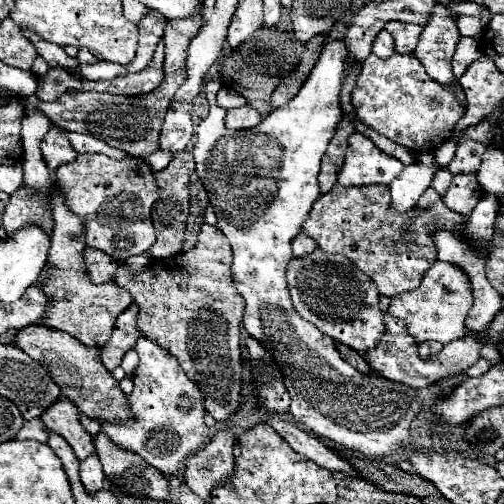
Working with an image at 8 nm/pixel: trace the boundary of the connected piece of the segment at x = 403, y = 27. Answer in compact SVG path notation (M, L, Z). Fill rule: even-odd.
M387 22L385 30L393 36L397 54L411 54L417 46L419 34L423 32L423 26L405 24L405 22Z

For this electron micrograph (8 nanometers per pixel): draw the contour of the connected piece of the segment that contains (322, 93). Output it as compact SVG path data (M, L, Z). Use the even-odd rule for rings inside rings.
M341 40L329 42L315 68L311 70L307 82L299 90L299 94L285 106L271 110L255 128L233 132L223 124L223 108L213 106L207 118L197 126L197 142L193 148L193 158L197 164L197 176L203 182L209 202L217 214L217 228L229 238L233 250L231 272L237 286L237 292L245 298L245 316L243 328L255 340L259 340L267 352L271 352L275 364L283 374L285 388L291 396L291 416L303 428L333 440L349 450L359 450L365 456L385 456L395 448L413 448L409 442L409 424L421 410L421 398L415 388L393 382L393 390L381 390L379 378L369 378L367 374L357 372L353 366L341 360L333 338L321 334L311 322L303 320L295 308L291 306L291 298L287 296L287 280L285 270L287 262L293 258L291 240L301 232L301 226L309 218L313 202L321 196L317 174L321 158L331 142L337 124L345 116L339 92L345 74L345 54L347 48ZM253 178L269 178L275 182L253 182Z

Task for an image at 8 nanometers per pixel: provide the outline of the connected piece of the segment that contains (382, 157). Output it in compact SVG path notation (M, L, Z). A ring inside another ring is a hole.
M353 132L349 136L349 148L337 184L341 186L391 184L391 180L401 170L403 164L397 158L383 154L367 136Z

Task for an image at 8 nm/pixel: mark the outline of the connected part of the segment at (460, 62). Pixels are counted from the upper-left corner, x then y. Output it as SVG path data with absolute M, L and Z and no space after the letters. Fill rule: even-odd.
M461 38L453 54L453 76L459 80L471 62L483 56L483 50L475 38Z

